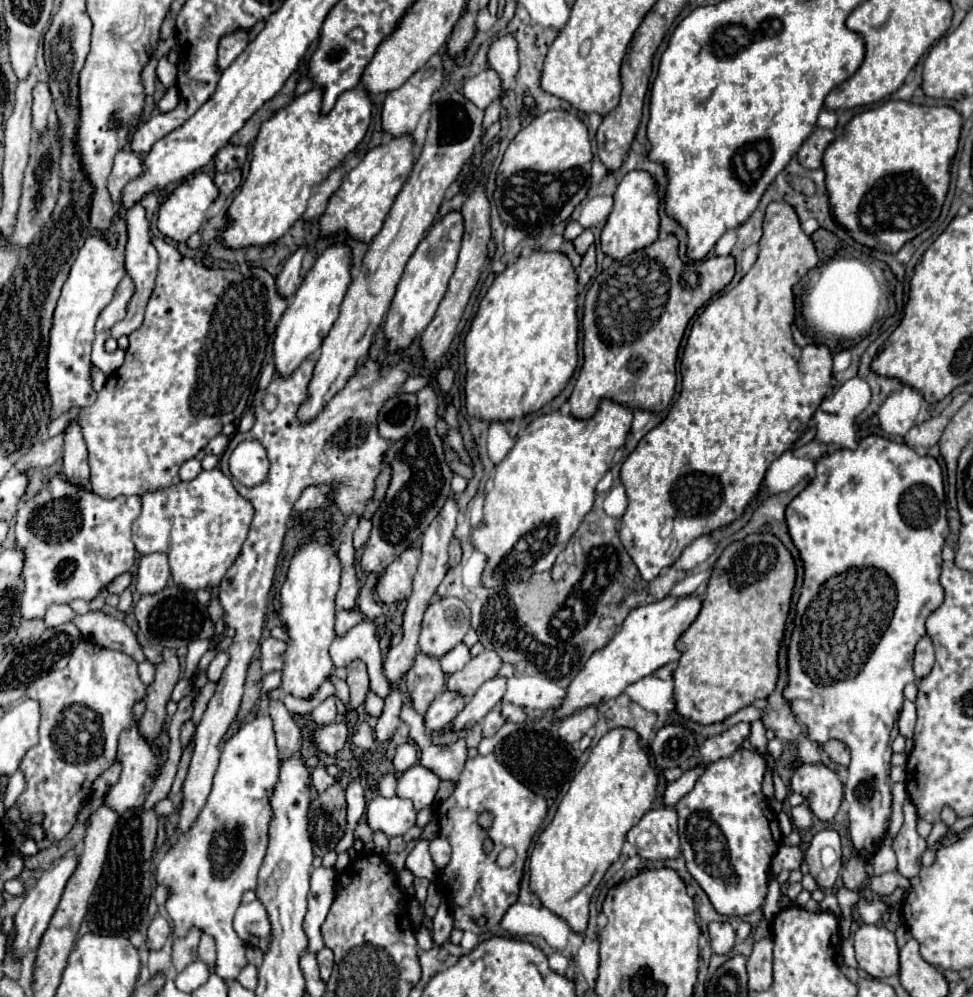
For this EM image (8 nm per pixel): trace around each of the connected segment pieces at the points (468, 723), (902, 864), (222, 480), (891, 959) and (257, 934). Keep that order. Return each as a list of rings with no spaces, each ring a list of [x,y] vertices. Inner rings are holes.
[[[494,677],[486,681],[466,703],[466,707],[456,715],[452,721],[452,731],[470,729],[474,723],[478,723],[482,717],[486,717],[496,703],[500,703],[502,695],[506,693],[506,679]]]
[[[904,801],[904,823],[892,843],[892,849],[898,857],[898,873],[912,879],[920,871],[920,857],[926,851],[926,839],[916,831],[916,807],[910,801]]]
[[[216,467],[212,471],[200,471],[198,477],[192,481],[180,481],[178,485],[172,485],[164,491],[142,495],[142,513],[138,521],[132,525],[132,533],[134,533],[132,539],[140,555],[166,553],[174,583],[184,589],[198,591],[198,589],[220,585],[224,573],[234,563],[234,559],[240,555],[240,549],[242,549],[242,543],[246,541],[252,517],[254,517],[252,503],[240,497],[232,481]]]
[[[860,925],[852,939],[860,969],[876,979],[898,973],[898,947],[892,931],[878,925]]]
[[[258,899],[248,905],[240,905],[234,915],[234,931],[250,947],[258,947],[266,953],[270,943],[270,921],[266,907]]]

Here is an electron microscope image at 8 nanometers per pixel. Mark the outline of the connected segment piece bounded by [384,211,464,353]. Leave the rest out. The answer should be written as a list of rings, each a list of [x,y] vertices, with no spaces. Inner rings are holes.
[[[452,211],[440,219],[440,223],[432,225],[426,237],[420,241],[418,249],[410,257],[404,275],[398,283],[396,297],[392,301],[392,307],[388,311],[386,323],[384,323],[384,335],[386,335],[386,351],[388,353],[400,353],[412,345],[416,337],[422,335],[422,331],[432,321],[438,303],[442,301],[448,281],[456,269],[456,257],[460,251],[464,225],[462,225],[462,213]]]

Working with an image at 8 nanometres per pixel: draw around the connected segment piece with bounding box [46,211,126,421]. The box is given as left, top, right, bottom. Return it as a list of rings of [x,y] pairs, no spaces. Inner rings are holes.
[[[118,211],[114,225],[110,231],[118,231],[118,247],[112,247],[96,233],[92,233],[84,247],[80,249],[70,275],[62,287],[54,323],[50,329],[50,345],[48,345],[48,361],[46,361],[46,387],[52,399],[52,413],[50,421],[66,413],[70,407],[88,407],[96,401],[96,391],[92,389],[90,377],[90,351],[94,343],[94,325],[100,311],[112,301],[116,285],[122,281],[126,267],[124,267],[124,245],[126,245],[126,225],[124,213]]]

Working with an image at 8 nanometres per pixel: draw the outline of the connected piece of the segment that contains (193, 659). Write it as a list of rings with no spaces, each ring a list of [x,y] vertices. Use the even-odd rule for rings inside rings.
[[[196,639],[196,641],[192,641],[192,645],[188,645],[188,655],[186,655],[186,669],[184,669],[184,675],[186,675],[188,679],[194,675],[198,661],[200,661],[200,657],[202,657],[202,655],[208,651],[208,647],[210,647],[208,639]]]

